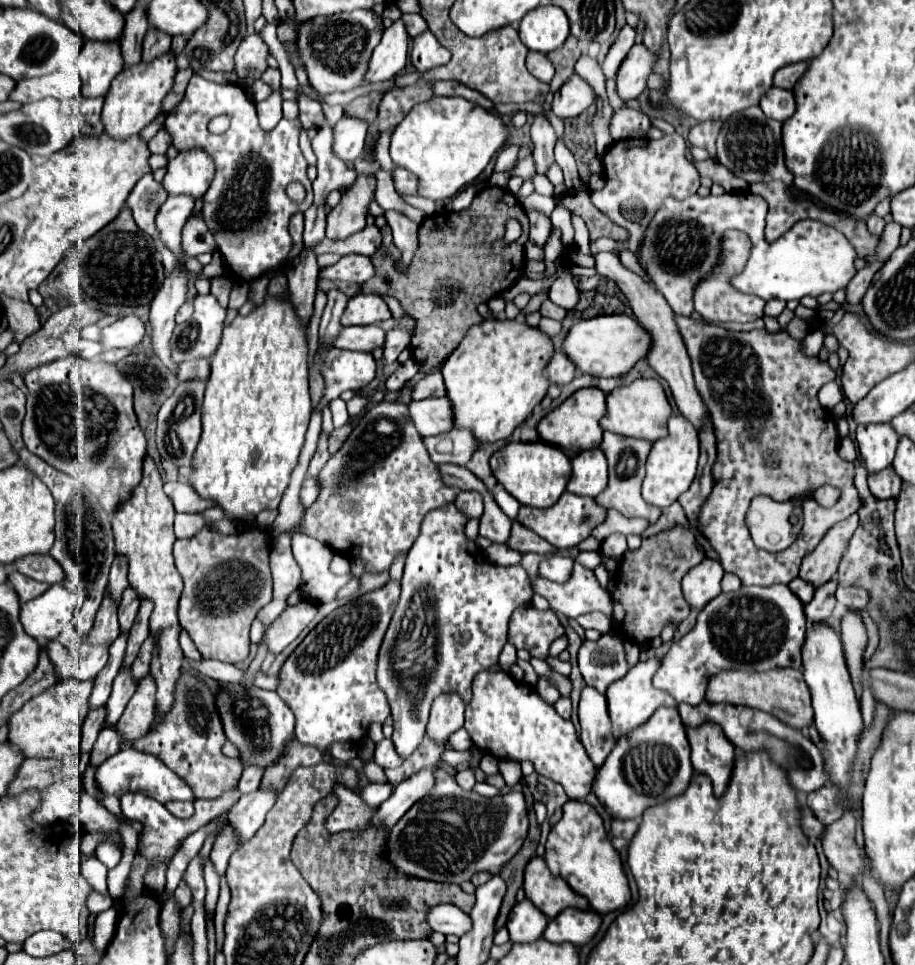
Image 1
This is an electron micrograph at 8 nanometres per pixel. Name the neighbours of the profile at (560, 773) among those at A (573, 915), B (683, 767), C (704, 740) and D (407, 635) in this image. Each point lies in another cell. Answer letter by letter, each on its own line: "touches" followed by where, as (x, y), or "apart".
A: apart
B: touches (593, 779)
C: apart
D: touches (472, 682)

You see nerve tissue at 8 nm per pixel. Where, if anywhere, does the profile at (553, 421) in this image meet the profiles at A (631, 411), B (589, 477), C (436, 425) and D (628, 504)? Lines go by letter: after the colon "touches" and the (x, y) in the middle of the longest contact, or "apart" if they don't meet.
A: touches (604, 414)
B: touches (584, 449)
C: apart
D: touches (601, 438)

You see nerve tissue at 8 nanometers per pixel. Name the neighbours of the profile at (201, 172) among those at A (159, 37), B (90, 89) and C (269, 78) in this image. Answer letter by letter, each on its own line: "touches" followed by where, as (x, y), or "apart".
A: apart
B: apart
C: apart

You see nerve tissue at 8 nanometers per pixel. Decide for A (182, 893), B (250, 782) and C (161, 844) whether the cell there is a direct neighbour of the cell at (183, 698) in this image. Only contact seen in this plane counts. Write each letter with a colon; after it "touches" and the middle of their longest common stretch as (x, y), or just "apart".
A: apart
B: touches (240, 776)
C: touches (219, 795)

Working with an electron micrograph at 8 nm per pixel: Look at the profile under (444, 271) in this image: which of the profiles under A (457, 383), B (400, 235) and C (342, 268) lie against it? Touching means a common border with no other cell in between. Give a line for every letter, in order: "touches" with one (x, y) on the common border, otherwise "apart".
A: touches (460, 341)
B: touches (392, 240)
C: touches (373, 268)

